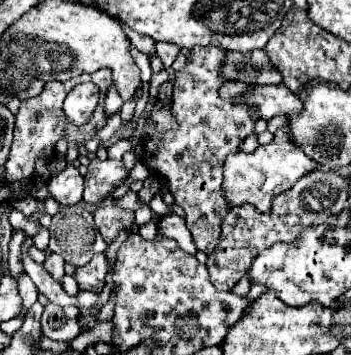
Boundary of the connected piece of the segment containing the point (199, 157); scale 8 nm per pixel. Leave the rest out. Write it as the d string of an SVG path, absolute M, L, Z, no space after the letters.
M217 45L195 47L193 57L187 61L185 69L177 73L173 85L171 115L179 127L159 131L151 117L147 117L145 137L141 139L141 161L155 177L161 177L169 185L175 201L187 213L185 223L197 249L205 255L219 245L219 223L223 223L223 215L229 211L223 191L223 161L229 153L239 151L241 141L253 133L259 119L255 107L249 103L235 103L235 99L223 99L219 95L219 89L227 83L221 75L225 55L227 49Z

